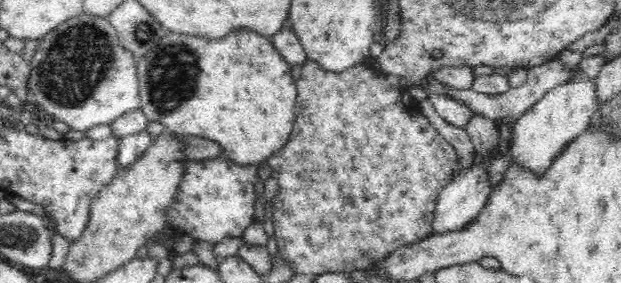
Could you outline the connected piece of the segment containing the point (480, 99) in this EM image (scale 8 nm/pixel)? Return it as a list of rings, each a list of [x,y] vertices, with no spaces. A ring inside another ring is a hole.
[[[549,61],[541,66],[534,66],[528,69],[528,77],[526,81],[521,84],[521,86],[510,87],[507,92],[501,92],[499,94],[485,94],[479,91],[471,89],[459,90],[451,88],[445,84],[441,84],[437,79],[434,78],[434,74],[429,72],[425,78],[424,87],[427,93],[435,92],[437,94],[447,94],[451,97],[455,97],[457,100],[461,101],[463,104],[467,105],[475,114],[485,116],[494,120],[496,122],[511,122],[511,120],[516,121],[522,114],[525,114],[529,108],[533,106],[536,102],[539,102],[551,88],[555,88],[557,84],[565,82],[565,80],[571,80],[571,78],[581,77],[586,78],[585,72],[580,72],[580,74],[571,73],[567,71],[564,67],[562,61]]]

